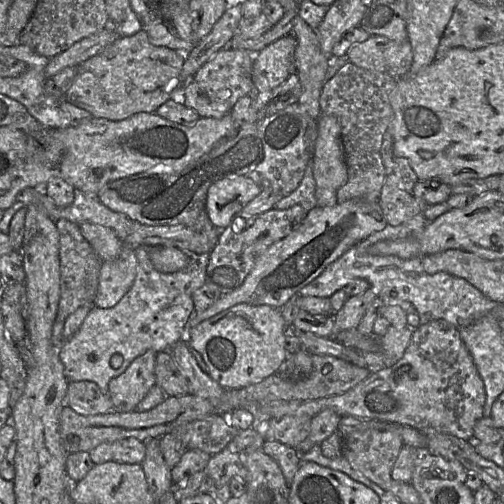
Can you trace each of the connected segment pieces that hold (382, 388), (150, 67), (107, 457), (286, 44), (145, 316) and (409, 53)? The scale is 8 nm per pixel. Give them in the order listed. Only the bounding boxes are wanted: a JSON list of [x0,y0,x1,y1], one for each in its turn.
[[244,321,485,441],[65,30,185,121],[89,438,145,464],[252,34,297,94],[59,246,208,392],[345,36,413,78]]

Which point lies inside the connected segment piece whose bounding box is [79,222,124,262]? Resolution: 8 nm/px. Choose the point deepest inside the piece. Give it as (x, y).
(106, 244)

